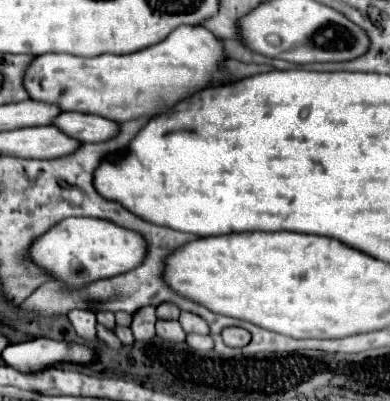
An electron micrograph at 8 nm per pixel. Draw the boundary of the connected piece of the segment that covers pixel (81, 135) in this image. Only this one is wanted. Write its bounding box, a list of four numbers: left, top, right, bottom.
[53,112,117,142]

